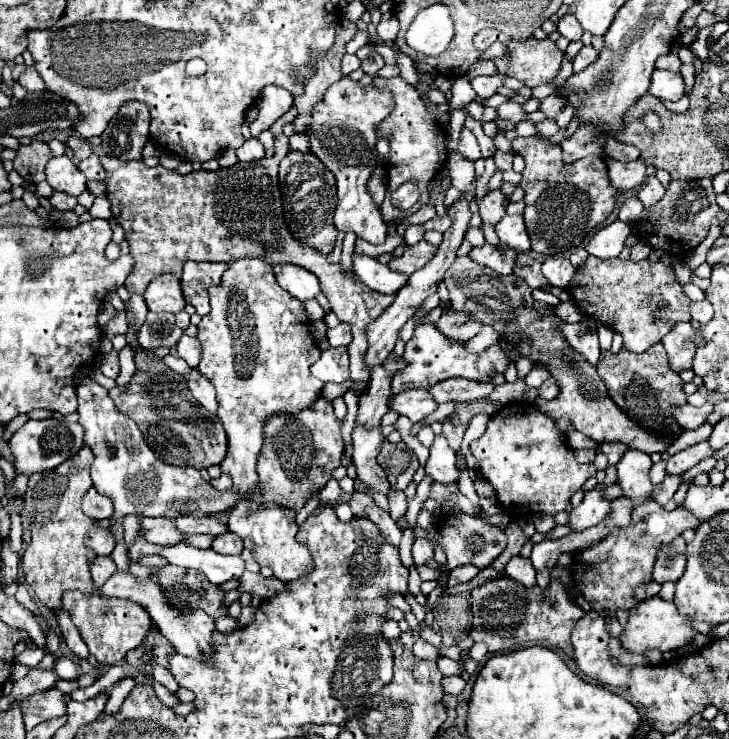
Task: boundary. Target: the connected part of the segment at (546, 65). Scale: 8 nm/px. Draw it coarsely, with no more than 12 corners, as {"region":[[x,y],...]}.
{"region":[[510,39],[506,73],[526,87],[550,83],[562,53],[550,39]]}

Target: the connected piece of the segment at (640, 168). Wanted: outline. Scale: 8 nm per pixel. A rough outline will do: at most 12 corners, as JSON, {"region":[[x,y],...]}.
{"region":[[606,159],[616,189],[632,191],[646,181],[640,159]]}

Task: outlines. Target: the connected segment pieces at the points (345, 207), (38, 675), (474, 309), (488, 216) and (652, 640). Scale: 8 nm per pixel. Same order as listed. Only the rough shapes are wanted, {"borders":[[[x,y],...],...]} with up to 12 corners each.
{"borders":[[[334,83],[310,151],[334,173],[334,225],[372,245],[386,223],[366,191],[388,91]],[[30,669],[10,691],[16,701],[54,687],[54,669]],[[470,257],[444,275],[454,311],[514,339],[560,385],[536,407],[598,445],[662,453],[596,367],[538,317],[530,287]],[[490,191],[478,201],[482,225],[506,215],[504,195]],[[672,601],[634,607],[620,643],[634,653],[674,651],[694,641]]]}

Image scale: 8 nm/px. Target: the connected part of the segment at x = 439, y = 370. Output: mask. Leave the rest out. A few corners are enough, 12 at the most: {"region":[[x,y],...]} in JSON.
{"region":[[410,339],[392,393],[450,377],[490,383],[510,363],[500,345]]}

